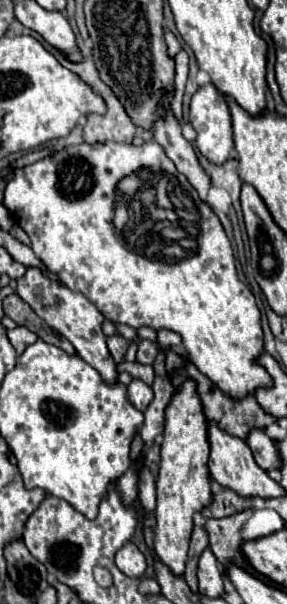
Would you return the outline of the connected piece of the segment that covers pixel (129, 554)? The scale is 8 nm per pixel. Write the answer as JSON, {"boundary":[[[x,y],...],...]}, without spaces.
{"boundary":[[[125,543],[115,553],[115,565],[119,567],[121,573],[125,573],[127,577],[135,577],[135,579],[139,579],[147,569],[143,553],[133,543]]]}

